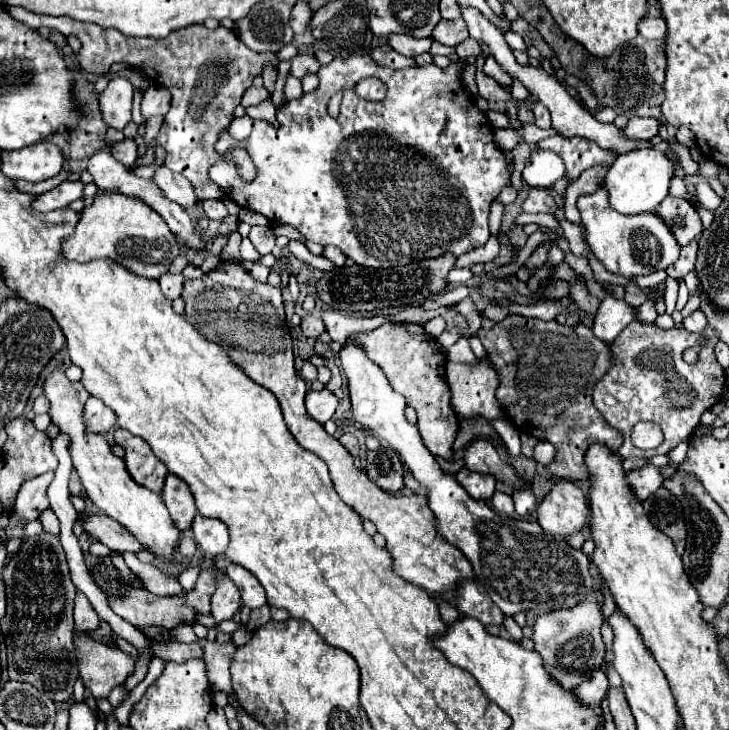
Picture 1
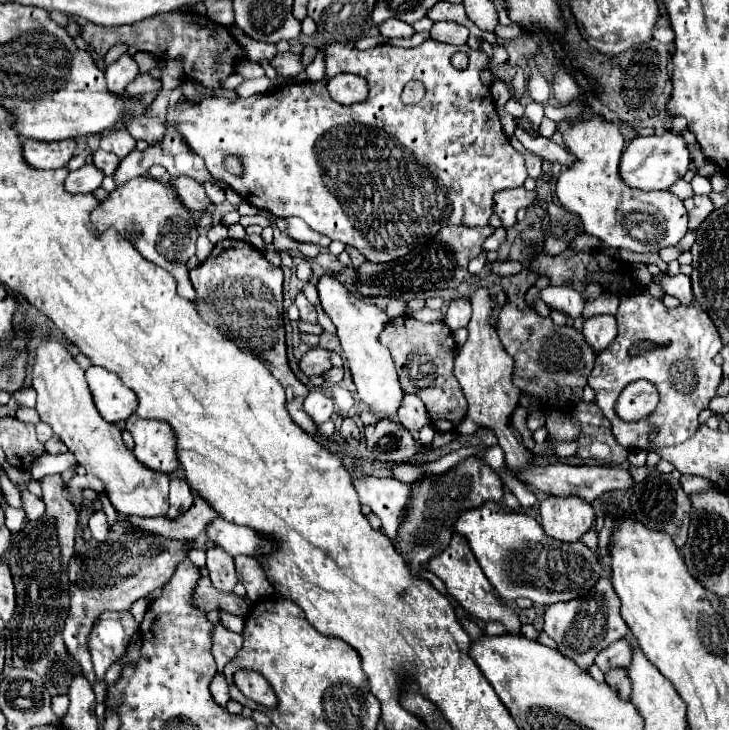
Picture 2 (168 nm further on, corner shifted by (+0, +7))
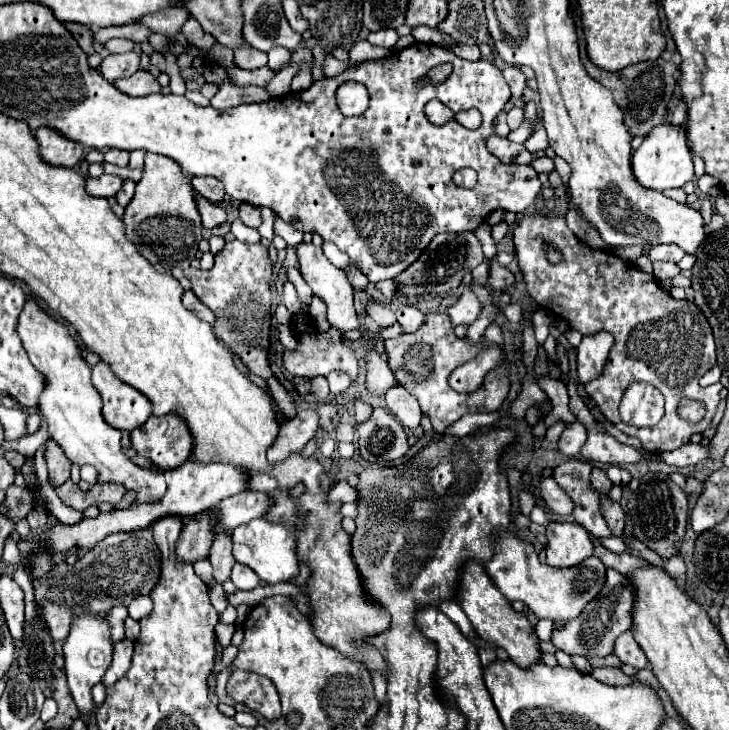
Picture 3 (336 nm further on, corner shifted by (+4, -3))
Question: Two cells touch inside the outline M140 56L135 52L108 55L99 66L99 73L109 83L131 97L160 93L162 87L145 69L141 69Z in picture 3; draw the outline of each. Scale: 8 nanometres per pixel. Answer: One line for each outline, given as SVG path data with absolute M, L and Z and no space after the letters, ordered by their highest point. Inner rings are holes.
M135 51L108 55L101 62L98 71L106 81L114 83L116 80L136 74L141 69L139 59L140 56Z
M139 69L136 74L128 78L116 80L114 85L120 92L131 97L148 96L148 94L160 93L162 90L156 78L145 69Z

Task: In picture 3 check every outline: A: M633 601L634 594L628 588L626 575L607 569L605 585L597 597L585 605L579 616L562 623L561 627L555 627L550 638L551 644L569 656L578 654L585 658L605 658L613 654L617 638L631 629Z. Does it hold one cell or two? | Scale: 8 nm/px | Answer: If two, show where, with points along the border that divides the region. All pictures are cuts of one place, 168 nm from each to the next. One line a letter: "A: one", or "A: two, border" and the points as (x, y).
A: one

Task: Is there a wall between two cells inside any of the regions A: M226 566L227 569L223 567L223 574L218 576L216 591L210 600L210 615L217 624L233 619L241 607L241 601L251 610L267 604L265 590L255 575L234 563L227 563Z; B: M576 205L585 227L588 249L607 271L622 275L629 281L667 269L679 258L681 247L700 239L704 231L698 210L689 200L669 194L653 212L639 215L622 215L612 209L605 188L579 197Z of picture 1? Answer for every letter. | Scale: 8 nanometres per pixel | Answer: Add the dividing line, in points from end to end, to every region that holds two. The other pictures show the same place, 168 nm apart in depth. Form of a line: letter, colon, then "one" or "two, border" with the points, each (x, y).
A: two, border (222, 574), (234, 584), (241, 600)
B: two, border (651, 212), (669, 229), (680, 247)

